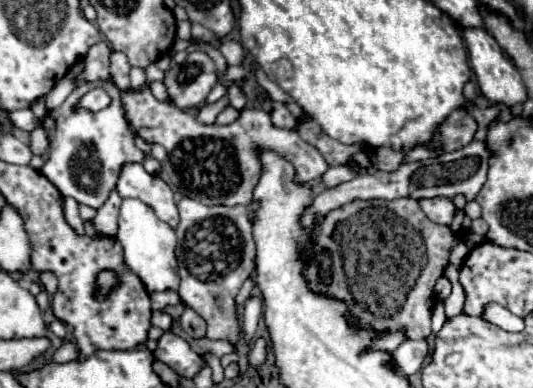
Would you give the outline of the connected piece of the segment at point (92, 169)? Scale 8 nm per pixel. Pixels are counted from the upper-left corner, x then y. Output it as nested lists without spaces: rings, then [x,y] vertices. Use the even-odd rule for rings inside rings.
[[[96,80],[96,82],[80,82],[72,94],[64,100],[62,106],[54,108],[44,118],[44,128],[48,132],[48,160],[42,166],[42,174],[64,194],[72,196],[80,204],[88,204],[92,208],[100,208],[108,194],[114,190],[120,168],[124,162],[142,162],[144,152],[134,146],[134,134],[128,128],[124,118],[124,110],[120,104],[120,90],[112,80]],[[92,88],[104,88],[110,96],[110,106],[98,112],[90,112],[86,108],[76,108],[78,98],[82,98]]]

